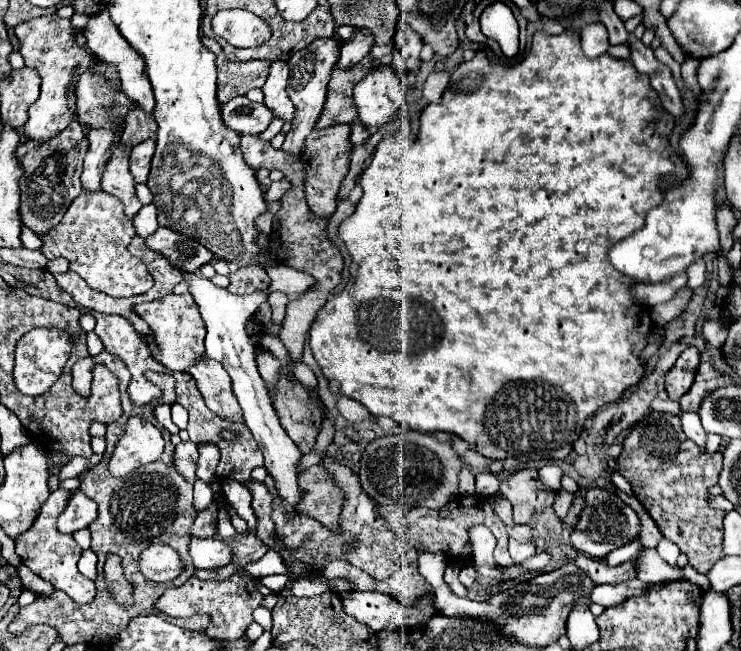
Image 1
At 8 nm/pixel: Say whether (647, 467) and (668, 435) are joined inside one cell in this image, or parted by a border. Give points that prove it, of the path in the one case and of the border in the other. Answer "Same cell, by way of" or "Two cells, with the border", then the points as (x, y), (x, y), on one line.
Same cell, by way of (641, 460)

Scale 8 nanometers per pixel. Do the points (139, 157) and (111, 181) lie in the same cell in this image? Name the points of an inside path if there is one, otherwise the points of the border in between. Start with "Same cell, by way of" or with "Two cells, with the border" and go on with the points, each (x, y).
Two cells, with the border (131, 147), (131, 152), (129, 155), (129, 171), (137, 183)

